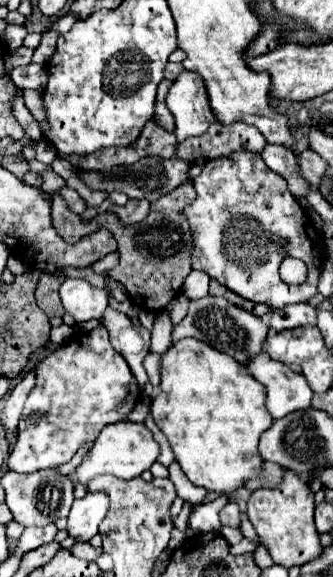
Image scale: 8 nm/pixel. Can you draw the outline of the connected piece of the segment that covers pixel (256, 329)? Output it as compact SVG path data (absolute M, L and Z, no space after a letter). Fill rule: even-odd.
M205 296L201 300L193 300L189 306L189 314L183 318L183 324L173 326L171 332L171 342L175 344L177 340L183 340L187 336L195 334L195 328L199 328L199 340L205 344L215 346L217 350L229 354L241 364L247 364L249 358L259 354L263 350L263 342L267 336L267 326L253 314L245 312L243 308L237 308L235 304L229 304L225 298L213 298Z

